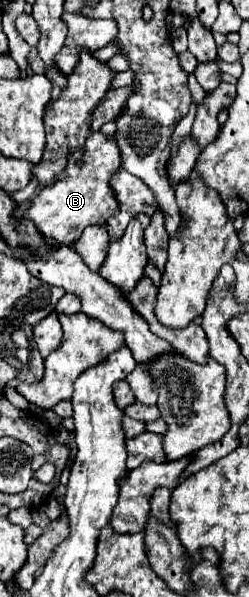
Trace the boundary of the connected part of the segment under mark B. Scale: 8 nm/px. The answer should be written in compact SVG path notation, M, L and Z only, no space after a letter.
M92 133L84 145L84 163L78 165L74 159L68 159L64 175L60 175L56 183L40 189L24 219L34 221L44 237L72 245L88 225L104 225L118 213L118 199L114 197L114 189L110 189L110 177L114 177L120 167L120 149L114 135Z

